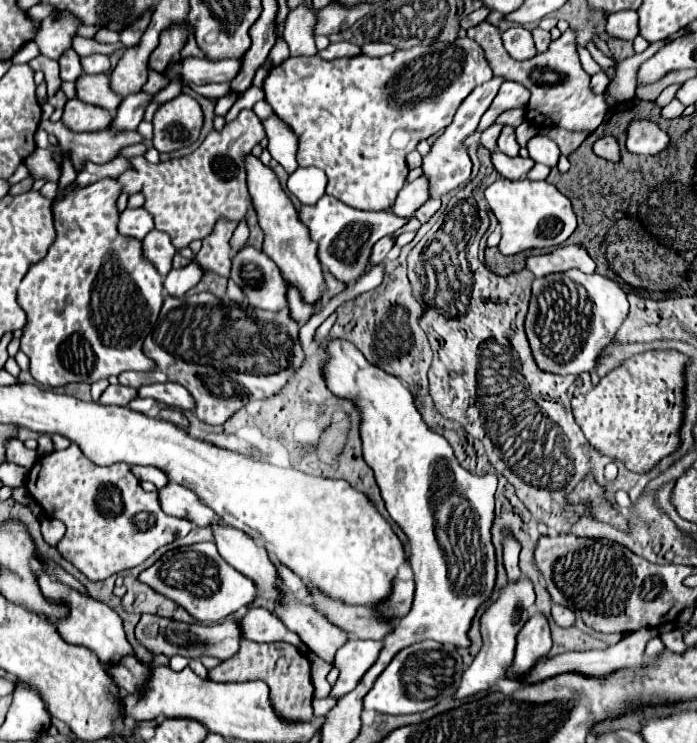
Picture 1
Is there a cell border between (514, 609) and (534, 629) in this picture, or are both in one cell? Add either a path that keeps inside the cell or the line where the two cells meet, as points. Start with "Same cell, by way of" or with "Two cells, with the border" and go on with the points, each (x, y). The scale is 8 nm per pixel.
Two cells, with the border (511, 666), (513, 664), (513, 656), (515, 656), (518, 633), (536, 611)

